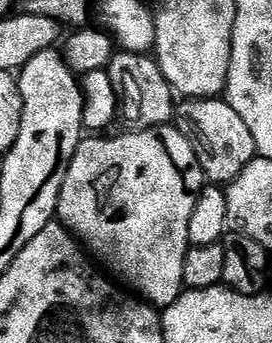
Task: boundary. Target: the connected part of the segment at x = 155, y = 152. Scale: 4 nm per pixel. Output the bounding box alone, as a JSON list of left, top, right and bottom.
[56,124,208,308]

